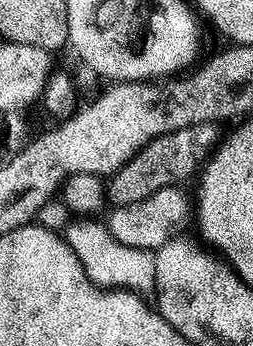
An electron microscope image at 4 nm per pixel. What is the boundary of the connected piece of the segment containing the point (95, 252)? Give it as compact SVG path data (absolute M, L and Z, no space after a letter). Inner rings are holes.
M88 217L71 220L72 223L64 232L64 238L82 262L83 271L93 286L100 289L117 289L133 292L140 297L151 296L156 288L154 265L156 257L153 252L134 249L132 246L115 242L103 222ZM136 267L144 267L144 275L136 275Z

